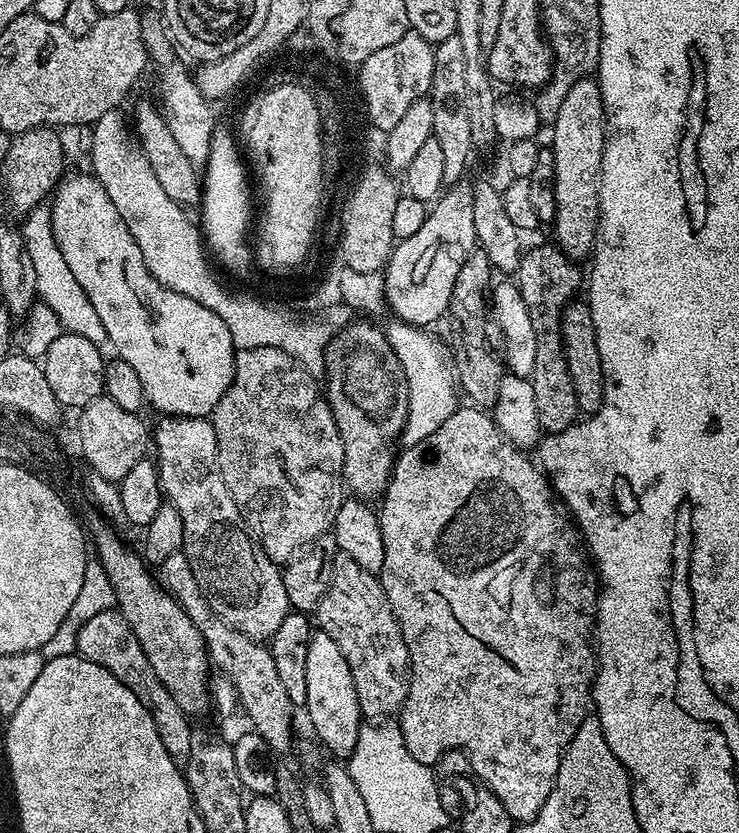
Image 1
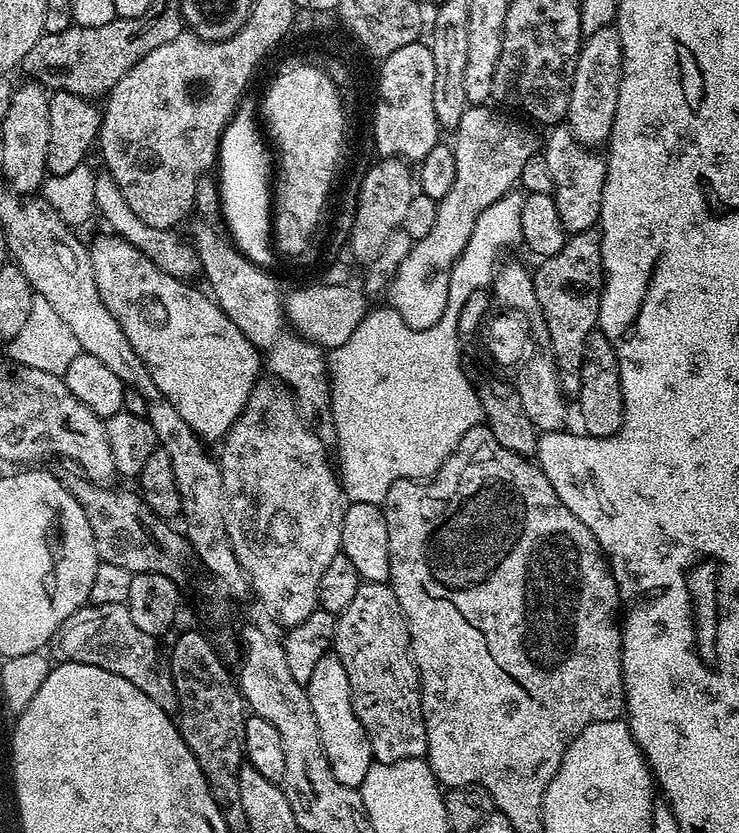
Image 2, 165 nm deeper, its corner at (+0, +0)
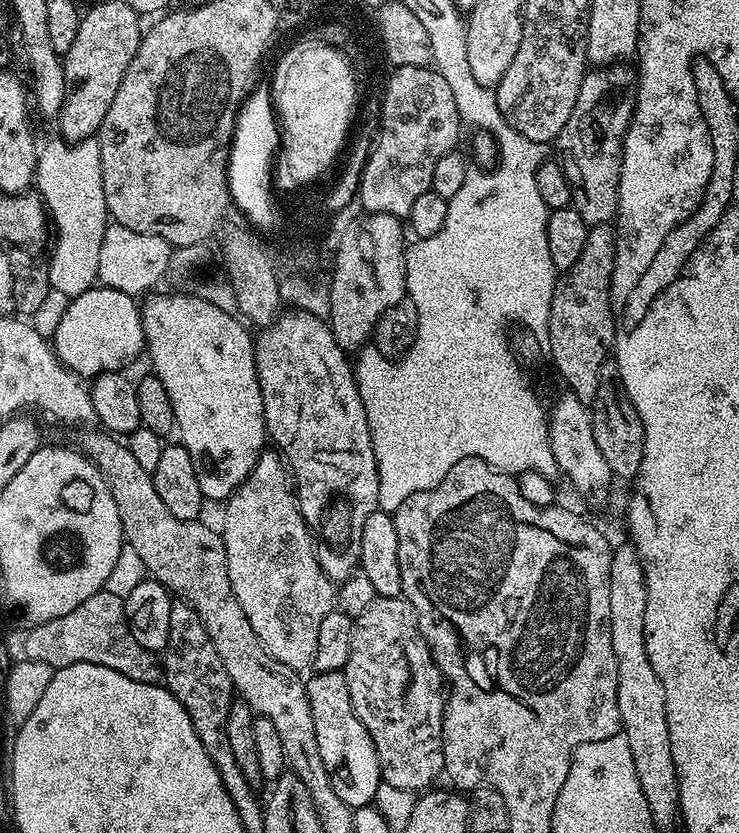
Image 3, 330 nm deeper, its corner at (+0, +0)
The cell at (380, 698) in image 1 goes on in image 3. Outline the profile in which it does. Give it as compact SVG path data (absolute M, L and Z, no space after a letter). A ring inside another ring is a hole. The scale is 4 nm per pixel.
M377 596L360 616L355 617L350 638L350 658L342 671L350 690L354 714L358 714L376 747L381 781L413 794L431 789L435 785L432 783L441 779L444 771L442 718L446 696L443 691L440 693L440 668L428 649L426 638L420 633L416 612L407 600L400 596Z

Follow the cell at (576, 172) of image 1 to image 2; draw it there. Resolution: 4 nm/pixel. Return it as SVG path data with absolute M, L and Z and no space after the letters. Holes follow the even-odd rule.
M609 26L587 36L583 41L580 55L576 58L574 82L570 90L570 106L566 117L566 126L579 144L607 145L614 126L614 110L618 106L621 78L622 50L615 27Z

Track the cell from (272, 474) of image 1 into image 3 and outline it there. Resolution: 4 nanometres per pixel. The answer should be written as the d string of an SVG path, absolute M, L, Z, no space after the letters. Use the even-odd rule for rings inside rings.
M271 451L260 453L254 470L250 470L248 477L223 505L222 535L226 546L226 566L234 598L238 598L238 606L242 606L242 611L246 613L246 622L254 626L258 642L262 642L265 650L278 662L297 670L308 670L312 668L314 650L318 650L318 629L322 626L322 618L333 612L338 592L334 582L326 578L322 566L318 566L317 545L300 513L289 469L285 461Z

